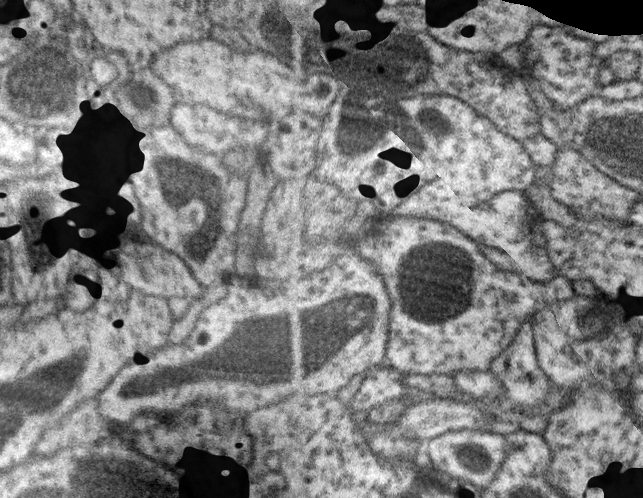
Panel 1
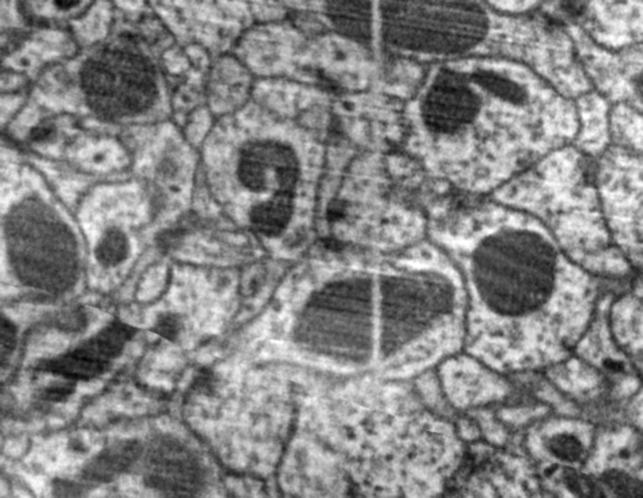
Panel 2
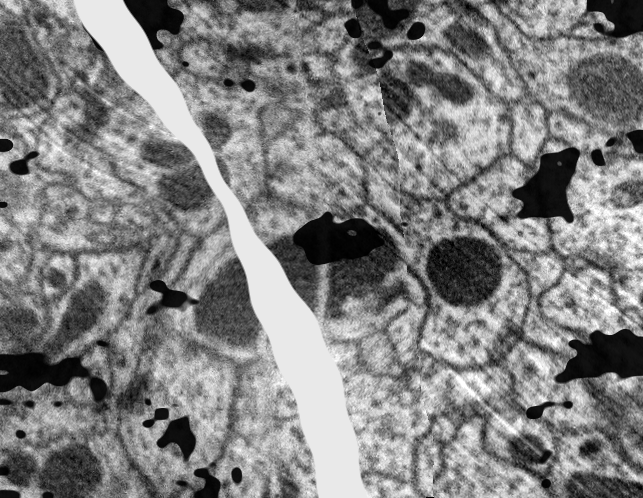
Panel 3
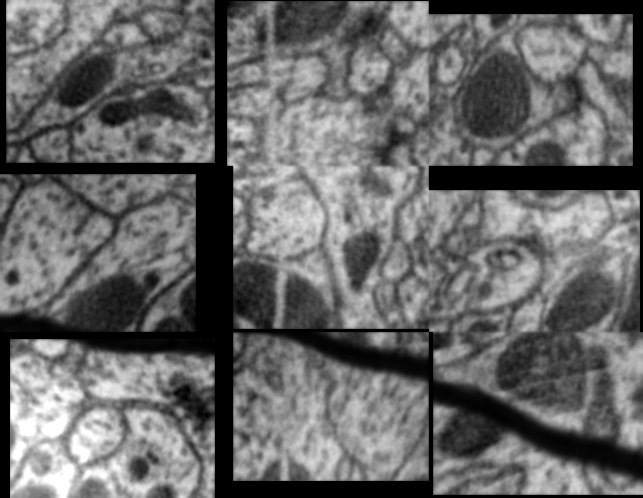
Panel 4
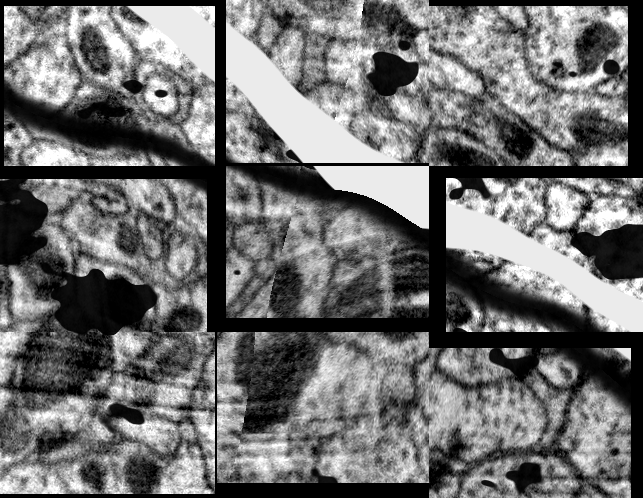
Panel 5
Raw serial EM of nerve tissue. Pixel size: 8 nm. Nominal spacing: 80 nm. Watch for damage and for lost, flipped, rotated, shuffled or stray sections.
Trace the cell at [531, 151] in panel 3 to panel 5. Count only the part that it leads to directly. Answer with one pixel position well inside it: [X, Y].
[564, 207]

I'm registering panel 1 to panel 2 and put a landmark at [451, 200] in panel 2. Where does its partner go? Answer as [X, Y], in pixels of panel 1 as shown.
[364, 218]

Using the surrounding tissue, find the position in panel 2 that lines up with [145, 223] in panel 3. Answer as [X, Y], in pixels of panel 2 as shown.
[239, 249]

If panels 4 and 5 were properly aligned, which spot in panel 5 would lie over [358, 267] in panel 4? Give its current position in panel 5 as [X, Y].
[281, 287]

